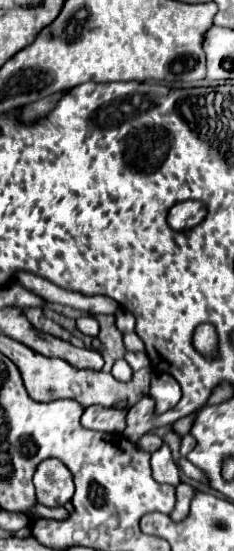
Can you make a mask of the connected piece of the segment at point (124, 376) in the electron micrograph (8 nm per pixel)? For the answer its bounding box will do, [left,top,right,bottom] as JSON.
[112,360,132,382]

